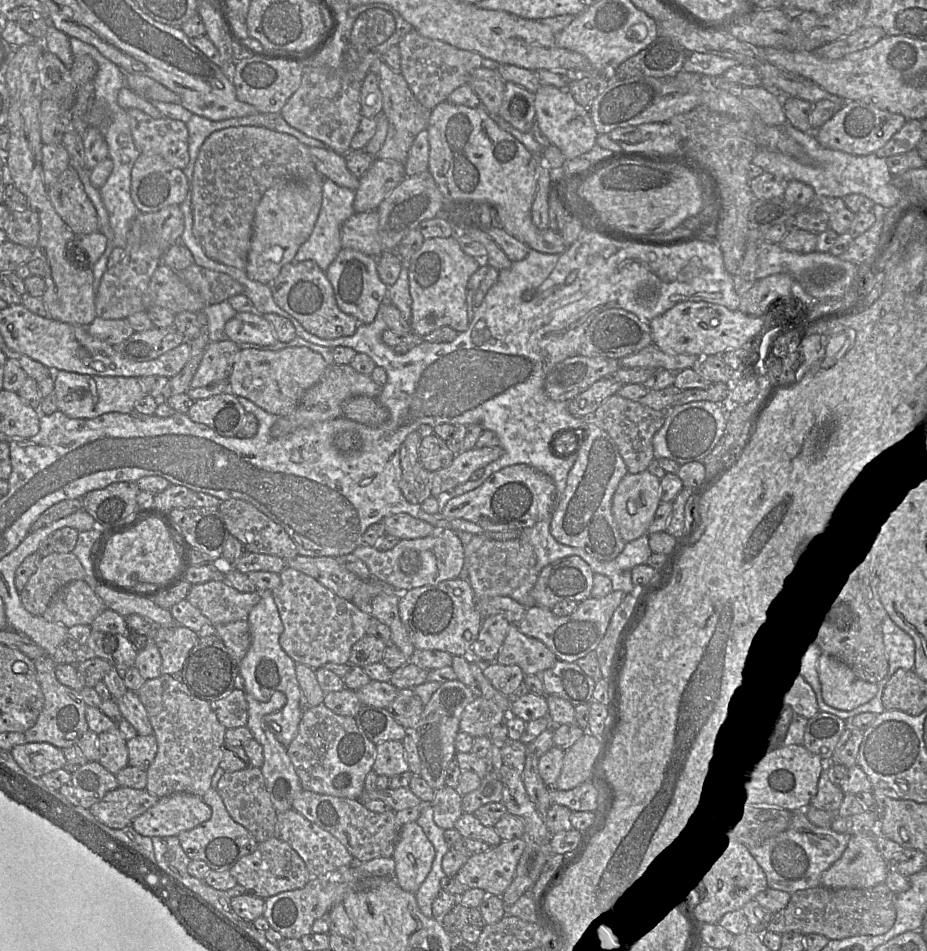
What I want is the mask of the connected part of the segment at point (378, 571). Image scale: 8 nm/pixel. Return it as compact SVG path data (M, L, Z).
M434 528L432 534L424 538L399 540L387 551L361 544L352 553L366 564L372 578L386 582L398 593L456 579L464 565L462 541L453 530L446 528Z

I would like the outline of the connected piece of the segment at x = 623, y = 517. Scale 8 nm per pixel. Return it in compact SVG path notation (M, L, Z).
M647 470L624 476L613 495L612 514L626 543L649 535L648 528L660 503L660 479Z

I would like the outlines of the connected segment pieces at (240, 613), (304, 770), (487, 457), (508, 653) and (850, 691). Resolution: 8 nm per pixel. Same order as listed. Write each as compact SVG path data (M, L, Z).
M224 580L192 585L187 598L208 619L210 627L248 620L252 608L261 599L261 592L240 592Z
M322 703L304 709L297 734L287 751L303 790L359 799L366 776L373 770L376 746L359 729L354 717L336 714Z
M501 446L474 448L454 457L451 464L432 472L431 497L438 497L442 492L453 490L471 479L478 469L498 460L503 454Z
M510 624L494 662L517 665L527 676L537 675L551 668L557 660L556 655L544 643L521 633L517 624Z
M818 654L815 673L821 684L822 698L827 705L851 711L869 702L877 693L877 684L864 681L842 661Z

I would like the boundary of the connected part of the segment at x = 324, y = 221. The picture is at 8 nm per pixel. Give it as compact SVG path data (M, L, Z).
M324 178L322 187L322 205L318 219L310 237L300 246L294 261L301 262L305 260L315 261L325 272L342 249L341 245L341 227L356 212L353 204L355 191L349 188L341 187L329 178Z

